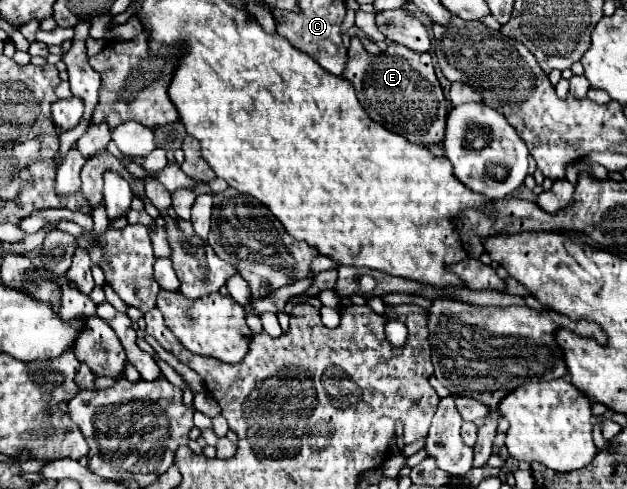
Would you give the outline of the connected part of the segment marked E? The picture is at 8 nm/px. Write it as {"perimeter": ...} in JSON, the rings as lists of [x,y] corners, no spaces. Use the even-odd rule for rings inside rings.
{"perimeter":[[[352,38],[346,70],[342,76],[352,82],[356,96],[368,116],[386,130],[400,134],[418,146],[442,142],[448,102],[434,74],[432,56],[428,52],[414,52],[406,46],[390,44],[386,52],[374,56],[362,48],[358,38]]]}

